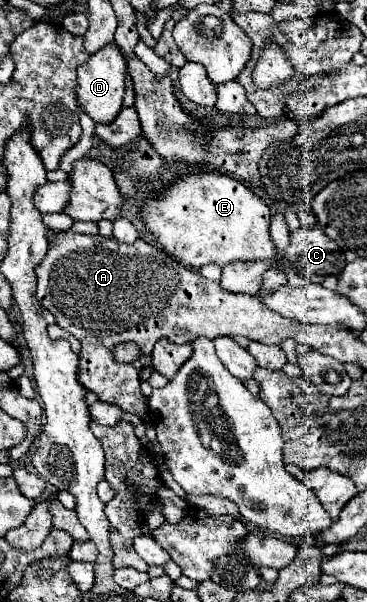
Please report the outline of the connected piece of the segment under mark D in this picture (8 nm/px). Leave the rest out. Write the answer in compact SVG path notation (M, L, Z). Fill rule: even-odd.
M114 41L106 43L106 47L102 47L94 55L90 55L90 59L78 67L78 105L96 123L114 121L114 117L122 109L126 75L128 75L128 65L126 65L126 59L124 59L118 43L114 43Z

